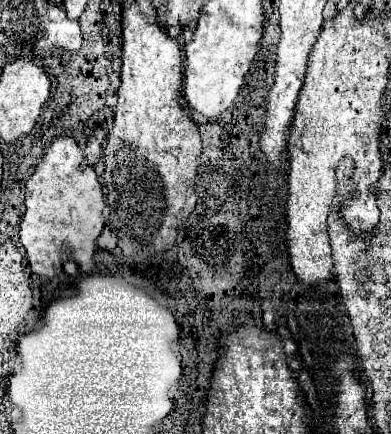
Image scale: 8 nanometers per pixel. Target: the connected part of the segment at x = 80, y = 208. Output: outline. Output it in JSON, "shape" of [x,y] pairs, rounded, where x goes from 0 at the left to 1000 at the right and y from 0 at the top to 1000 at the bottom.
{"shape":[[[151,316],[115,348],[64,435],[64,495],[49,514],[49,555],[69,578],[84,629],[130,643],[161,629],[161,611],[187,601],[223,634],[238,620],[243,551],[263,532],[269,454],[243,389],[212,385],[212,343],[187,316]]]}

